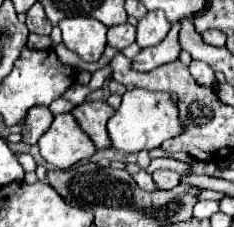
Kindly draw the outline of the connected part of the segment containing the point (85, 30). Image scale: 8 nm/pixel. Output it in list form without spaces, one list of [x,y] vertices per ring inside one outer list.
[[[71,17],[59,21],[63,45],[83,61],[97,61],[105,49],[107,27],[93,17]]]

